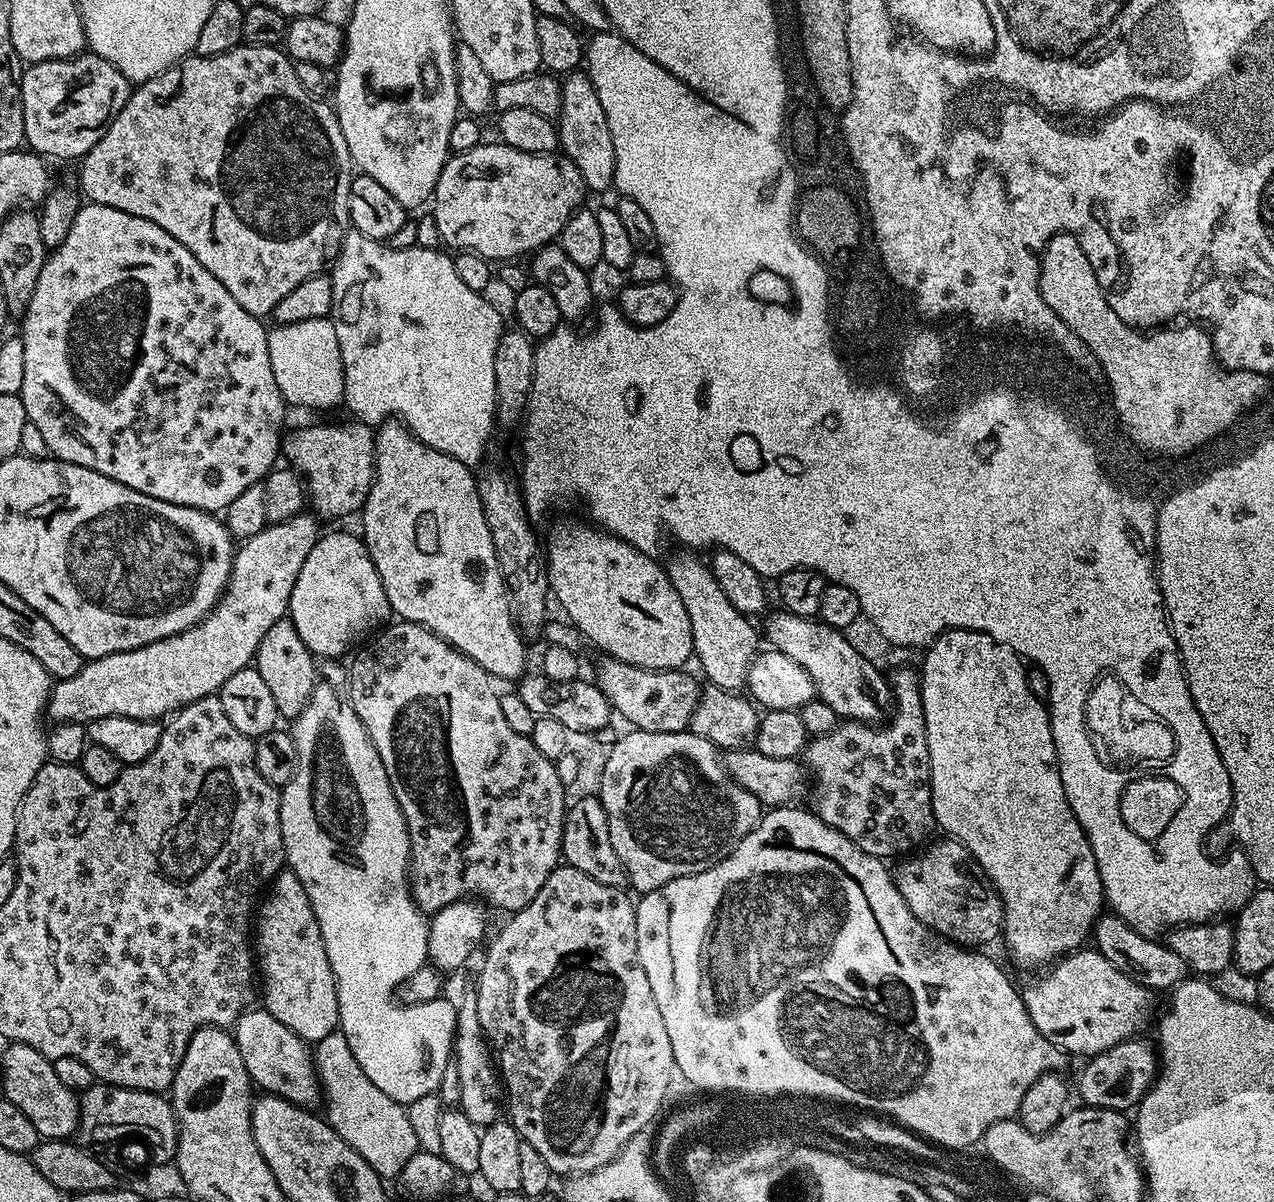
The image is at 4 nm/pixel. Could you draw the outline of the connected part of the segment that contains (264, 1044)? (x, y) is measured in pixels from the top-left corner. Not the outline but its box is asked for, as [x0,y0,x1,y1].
[234,1006,322,1106]

